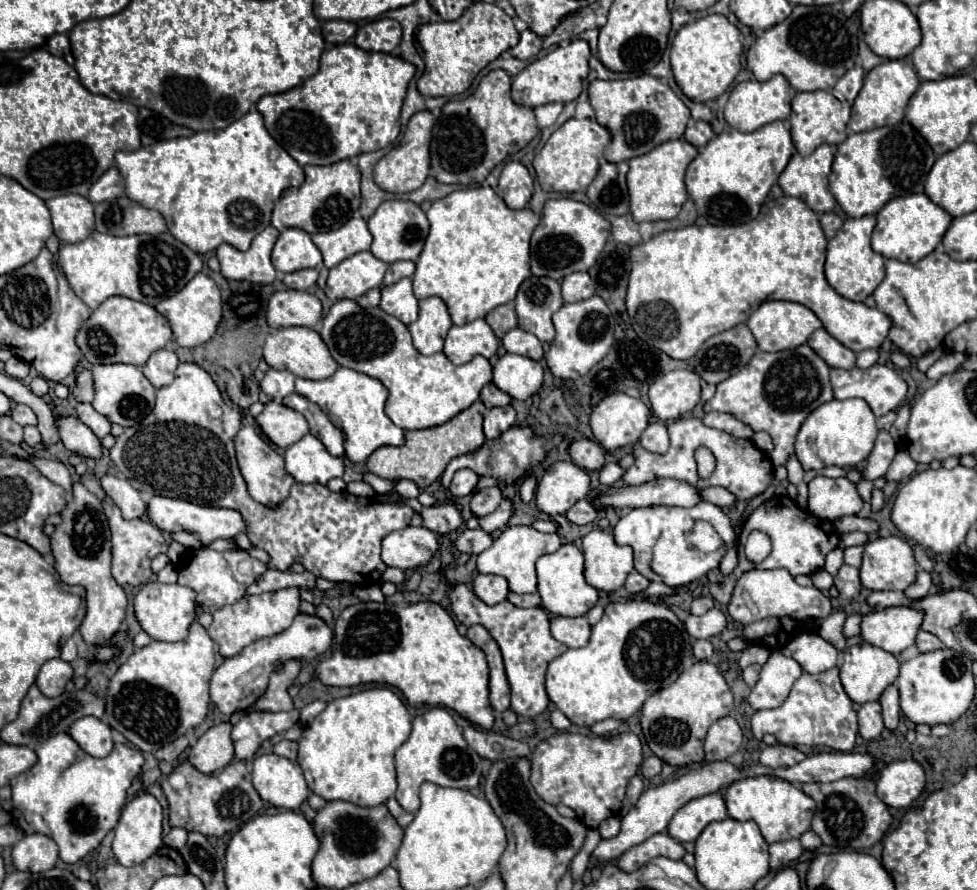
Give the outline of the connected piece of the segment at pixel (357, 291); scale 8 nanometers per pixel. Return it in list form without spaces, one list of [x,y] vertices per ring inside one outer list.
[[[357,252],[329,270],[325,294],[331,300],[355,300],[371,288],[383,284],[389,264],[375,258],[371,252]]]

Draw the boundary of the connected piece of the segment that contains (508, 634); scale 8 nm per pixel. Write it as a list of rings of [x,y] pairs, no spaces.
[[[465,584],[453,586],[449,592],[449,598],[451,598],[451,608],[461,624],[465,626],[481,624],[497,640],[503,652],[505,672],[511,686],[511,710],[525,718],[535,718],[543,714],[549,706],[549,696],[545,692],[545,670],[553,658],[557,658],[559,654],[567,650],[565,644],[557,642],[551,636],[549,614],[543,608],[527,608],[527,610],[517,608],[508,600],[497,606],[487,606]]]

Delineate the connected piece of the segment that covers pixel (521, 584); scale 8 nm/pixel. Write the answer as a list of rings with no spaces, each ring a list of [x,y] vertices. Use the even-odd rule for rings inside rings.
[[[509,526],[501,532],[499,538],[493,540],[493,544],[477,554],[477,570],[479,574],[499,574],[507,578],[509,588],[517,594],[529,594],[537,590],[537,576],[535,576],[535,562],[543,554],[551,554],[561,546],[561,540],[557,534],[543,534],[537,532],[531,526]]]

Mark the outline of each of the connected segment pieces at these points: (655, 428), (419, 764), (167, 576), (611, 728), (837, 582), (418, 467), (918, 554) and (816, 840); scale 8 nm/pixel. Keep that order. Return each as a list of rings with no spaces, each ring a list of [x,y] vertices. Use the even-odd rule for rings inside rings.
[[[655,422],[655,424],[649,424],[639,440],[639,444],[649,450],[649,452],[655,452],[655,454],[665,454],[667,448],[669,448],[669,436],[667,436],[667,428],[663,422]]]
[[[431,708],[413,720],[409,740],[395,754],[397,766],[397,802],[407,812],[419,810],[419,786],[427,780],[451,788],[475,788],[481,782],[481,758],[473,752],[453,716],[445,708]]]
[[[167,565],[159,574],[157,574],[157,581],[165,584],[175,584],[178,579],[177,570],[171,565]]]
[[[608,718],[601,722],[597,722],[591,726],[591,731],[599,736],[605,736],[613,733],[623,722],[614,718]]]
[[[843,564],[839,568],[839,572],[833,578],[833,586],[839,590],[839,596],[849,600],[849,598],[857,598],[859,590],[861,590],[861,582],[859,582],[859,570],[853,566]]]
[[[477,400],[473,406],[469,406],[467,410],[463,410],[461,414],[457,414],[455,418],[451,418],[449,422],[445,422],[441,426],[433,426],[433,428],[425,428],[425,430],[407,430],[405,444],[377,448],[367,460],[367,466],[369,466],[367,470],[385,480],[409,478],[421,490],[425,490],[427,486],[431,486],[435,480],[441,478],[441,474],[451,458],[473,452],[485,442],[481,412],[485,412],[485,406],[481,404],[481,400]]]
[[[918,544],[914,547],[914,553],[915,553],[915,559],[917,563],[919,564],[920,568],[931,572],[933,570],[933,561],[930,559],[926,551],[919,546]]]
[[[807,830],[799,840],[801,840],[801,844],[803,844],[805,850],[815,850],[815,848],[821,846],[821,838],[813,830]]]

